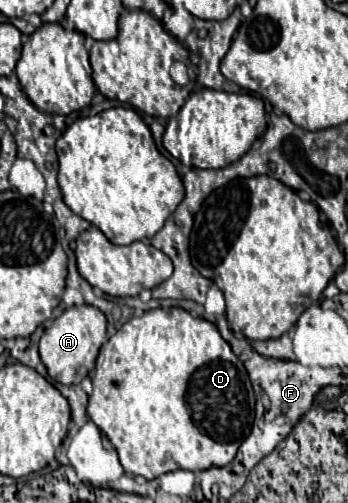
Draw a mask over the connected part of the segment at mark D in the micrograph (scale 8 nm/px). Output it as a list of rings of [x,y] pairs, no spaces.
[[[151,309],[145,311],[141,317],[131,317],[99,351],[99,357],[95,361],[95,369],[91,373],[93,381],[93,393],[89,395],[89,407],[87,415],[89,419],[101,429],[101,433],[107,435],[107,439],[113,443],[115,451],[119,453],[119,461],[129,475],[141,475],[145,479],[155,479],[163,473],[187,469],[187,471],[205,471],[211,467],[225,467],[235,459],[235,453],[239,445],[249,437],[253,421],[255,421],[255,393],[249,381],[249,375],[245,371],[245,365],[239,361],[239,357],[231,351],[231,345],[219,335],[217,327],[201,317],[193,317],[183,309]]]

